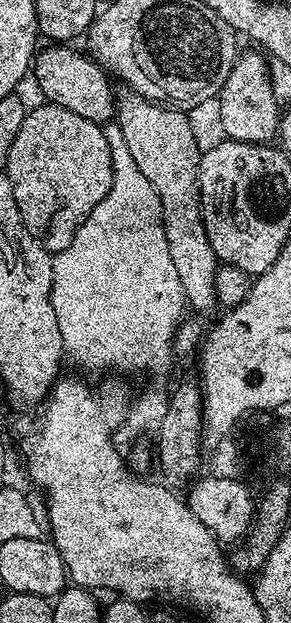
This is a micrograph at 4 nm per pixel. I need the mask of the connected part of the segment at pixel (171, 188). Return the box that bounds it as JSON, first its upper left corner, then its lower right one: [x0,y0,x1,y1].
[115,88,219,316]

